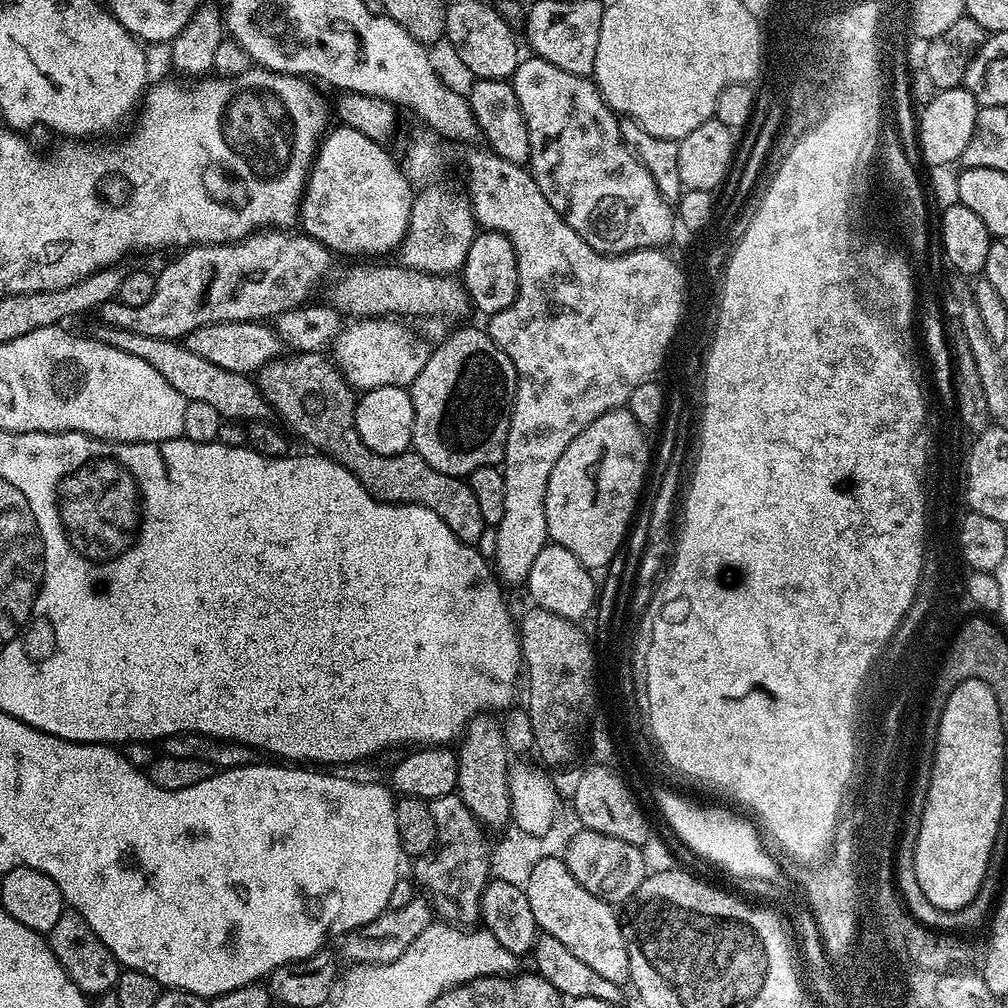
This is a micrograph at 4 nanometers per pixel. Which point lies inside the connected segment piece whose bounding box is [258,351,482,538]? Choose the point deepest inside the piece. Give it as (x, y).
(309, 392)

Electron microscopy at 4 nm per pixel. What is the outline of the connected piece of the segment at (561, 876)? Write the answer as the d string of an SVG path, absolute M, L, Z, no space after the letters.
M559 855L542 858L530 871L530 878L522 886L534 910L534 922L537 929L545 936L558 938L574 958L586 962L590 970L602 974L609 982L621 986L630 981L630 954L626 932L620 929L620 920L616 917L617 909L604 900L598 899L564 865Z

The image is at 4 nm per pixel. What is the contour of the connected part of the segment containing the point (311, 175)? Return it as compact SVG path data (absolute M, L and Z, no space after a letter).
M334 128L321 139L317 147L312 171L308 173L308 183L304 185L304 196L300 201L299 223L304 223L302 228L307 235L325 244L333 253L345 252L348 256L356 256L361 252L364 258L380 258L383 252L391 248L392 251L399 249L408 232L408 219L414 199L413 185L397 157L395 160L385 145L366 138L366 134L353 128Z

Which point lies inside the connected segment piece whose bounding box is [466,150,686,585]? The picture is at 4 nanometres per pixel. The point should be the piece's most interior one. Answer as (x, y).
(587, 329)

